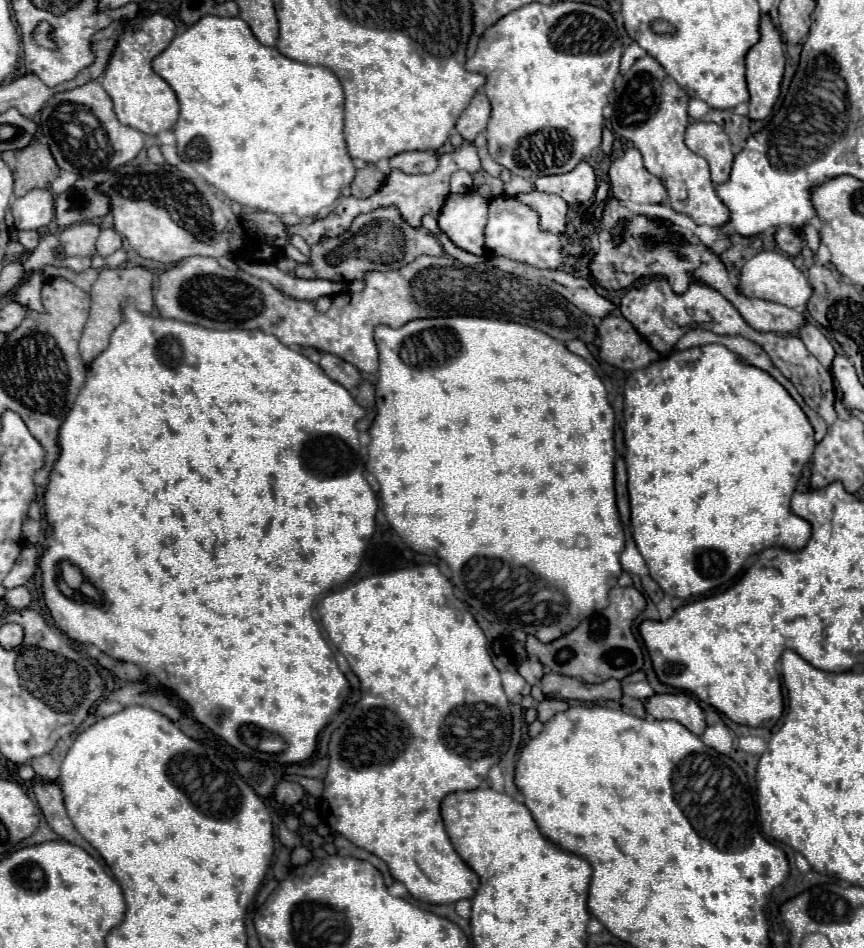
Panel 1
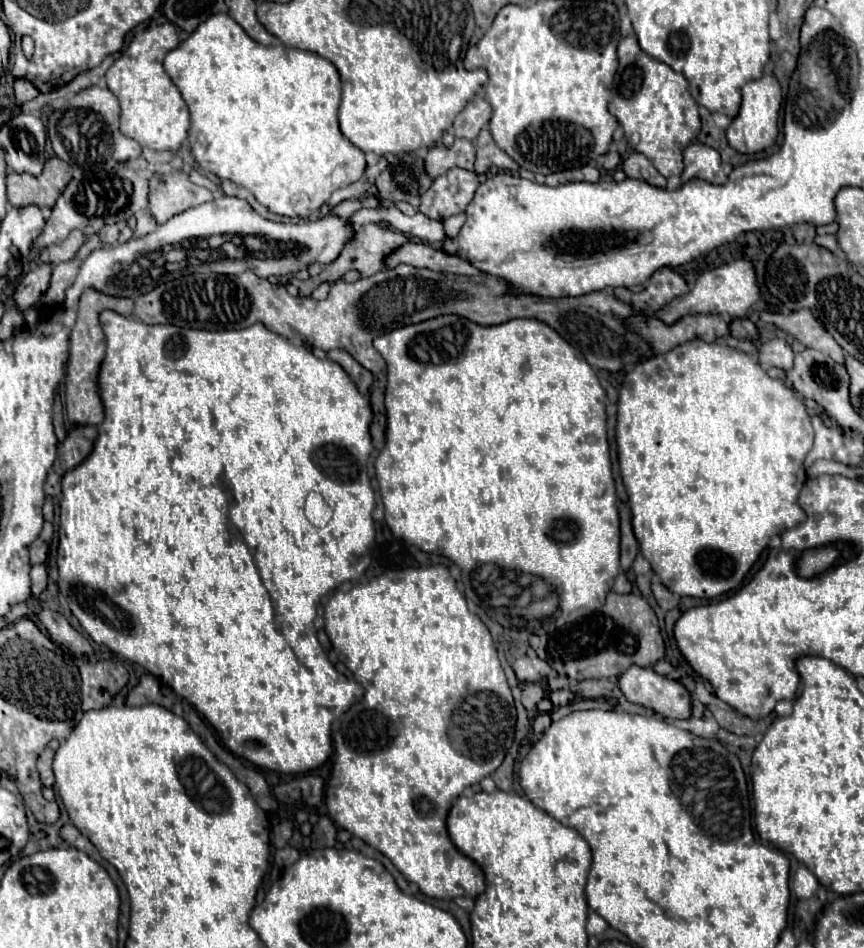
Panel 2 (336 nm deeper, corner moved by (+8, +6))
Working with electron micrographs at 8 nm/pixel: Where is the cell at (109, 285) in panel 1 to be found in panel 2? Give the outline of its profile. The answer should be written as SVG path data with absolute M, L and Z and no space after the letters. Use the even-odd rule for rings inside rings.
M94 288L84 290L78 308L78 322L70 336L70 362L66 370L66 414L72 426L98 426L104 420L104 406L98 392L98 370L106 354L104 332L98 316L102 310L116 310L122 316L130 316L134 302L128 298L112 298Z

